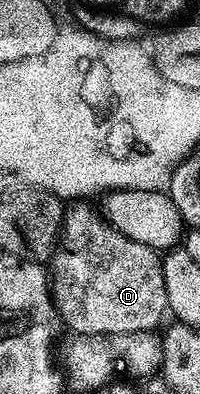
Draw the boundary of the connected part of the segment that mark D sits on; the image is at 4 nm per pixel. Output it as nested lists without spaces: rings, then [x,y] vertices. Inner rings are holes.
[[[75,202],[63,213],[59,241],[49,261],[49,287],[58,319],[80,336],[150,331],[168,311],[160,253],[125,238],[95,208],[91,202]]]

